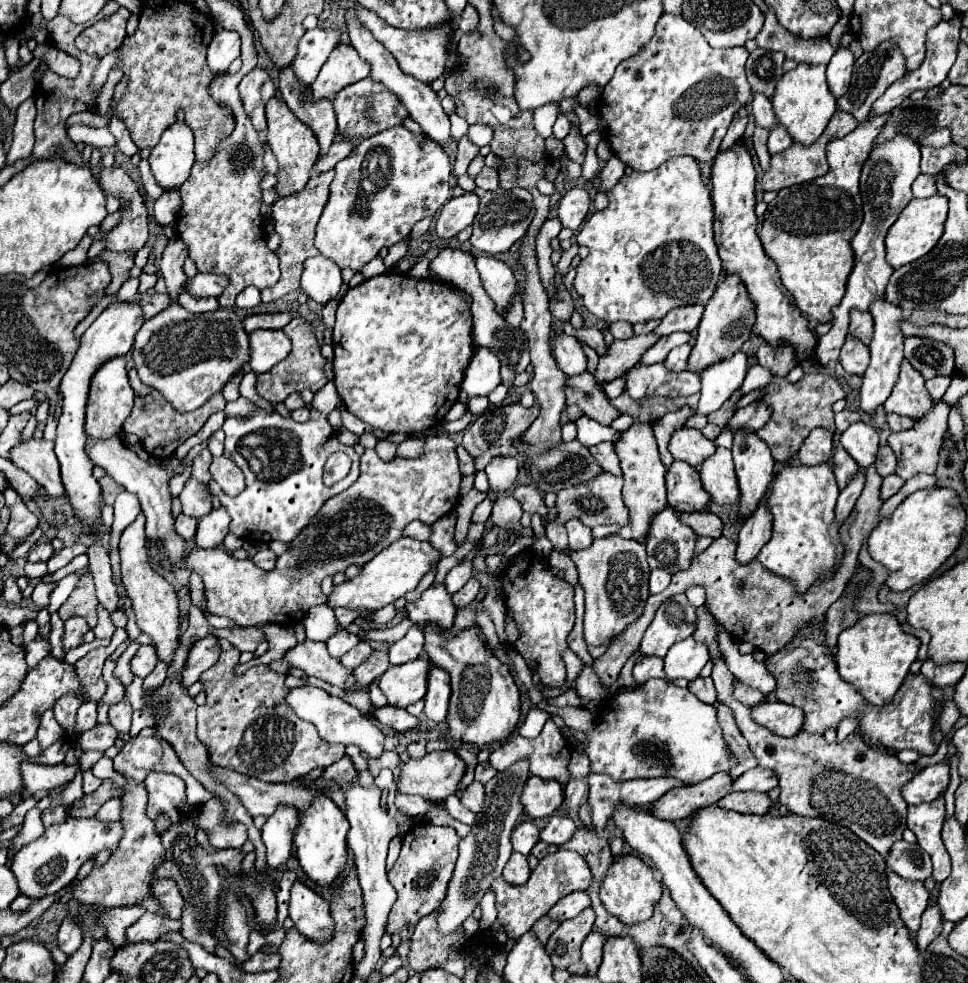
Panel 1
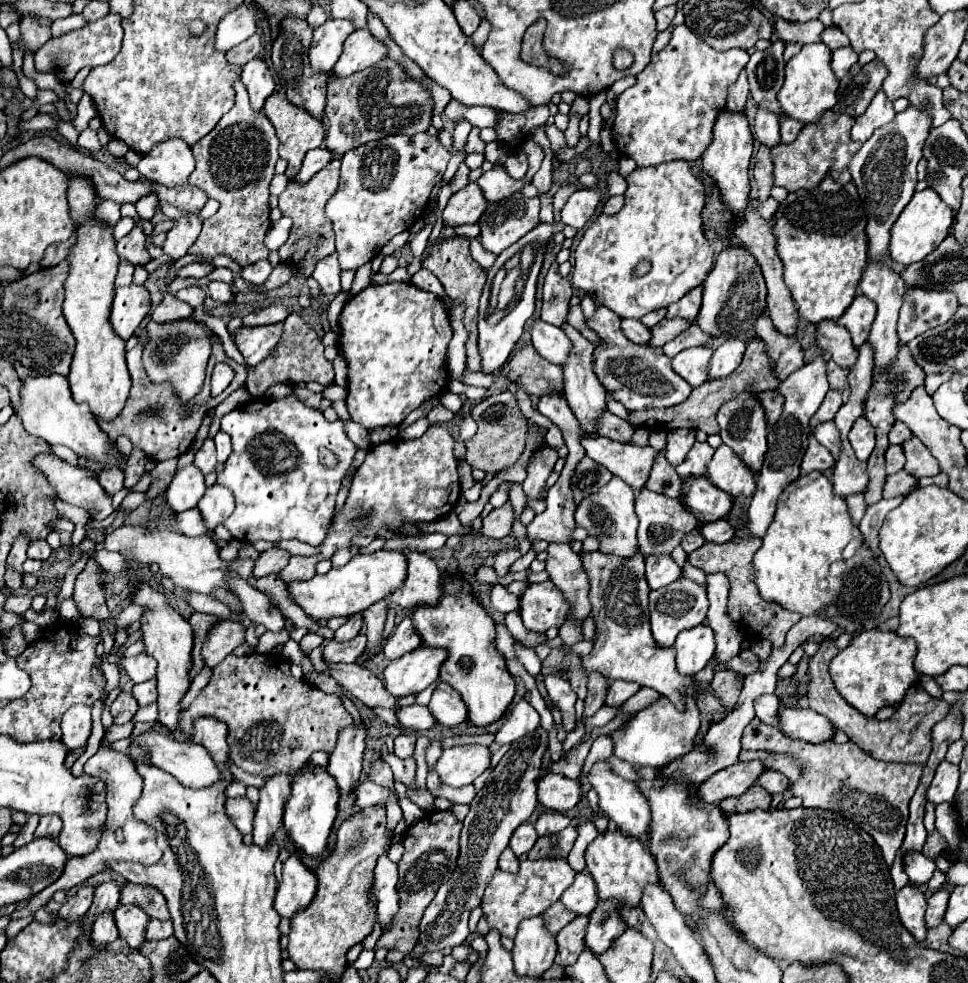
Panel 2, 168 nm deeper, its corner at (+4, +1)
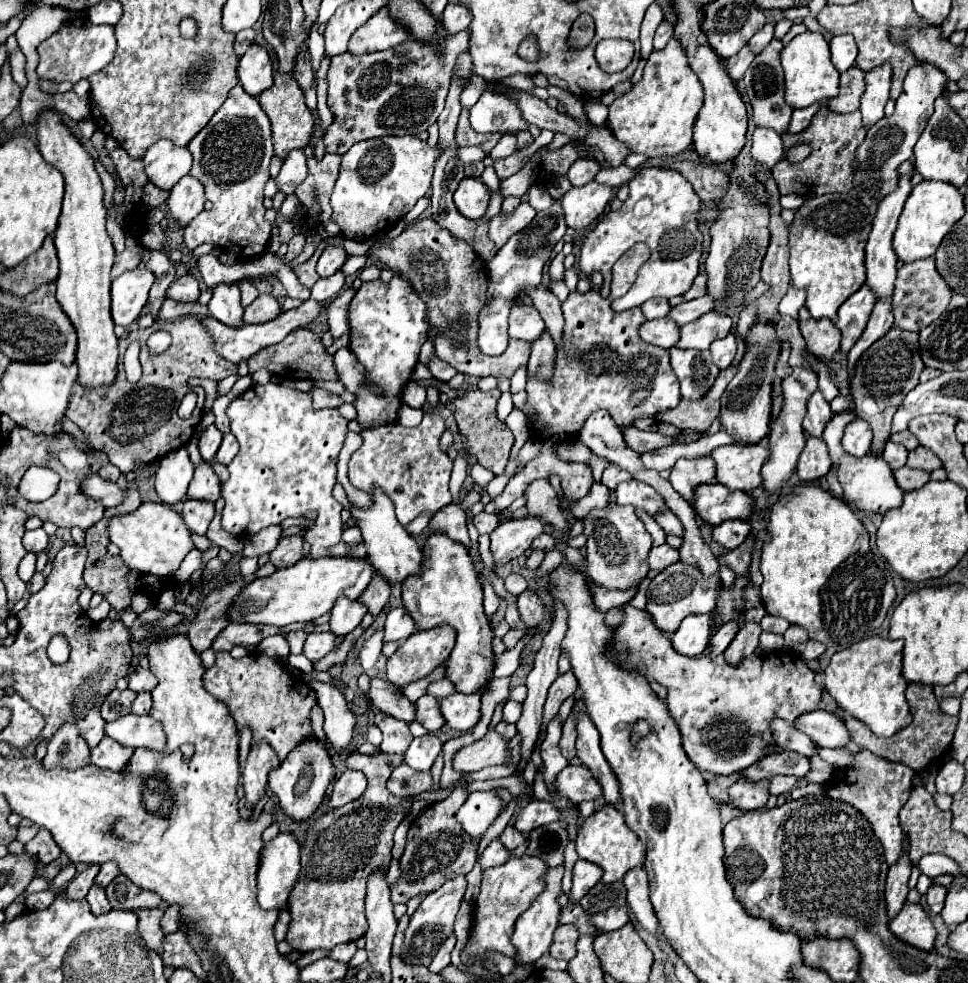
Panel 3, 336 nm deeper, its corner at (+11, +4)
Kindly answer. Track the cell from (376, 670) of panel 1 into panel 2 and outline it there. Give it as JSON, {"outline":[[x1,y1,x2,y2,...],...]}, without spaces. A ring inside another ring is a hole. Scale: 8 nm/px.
{"outline":[[383,598,381,602,375,602,373,606,369,606,363,612,365,618,365,626,367,626,367,648,373,648,381,642,381,634,383,634,383,626,387,620,387,610,389,610,389,600]]}

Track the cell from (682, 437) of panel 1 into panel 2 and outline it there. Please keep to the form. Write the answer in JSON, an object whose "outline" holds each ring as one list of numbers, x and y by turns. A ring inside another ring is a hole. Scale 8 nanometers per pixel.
{"outline":[[695,442,695,446,691,448,691,452,687,454,687,458,683,460,683,464,679,464,675,470,677,474,685,480,691,476,707,476,707,464,713,458,713,448,707,442]]}

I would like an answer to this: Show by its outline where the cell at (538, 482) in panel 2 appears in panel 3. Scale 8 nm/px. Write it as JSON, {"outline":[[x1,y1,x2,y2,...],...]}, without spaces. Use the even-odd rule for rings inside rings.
{"outline":[[536,479,524,491,526,509,532,517,542,517,546,523,552,523,556,529,566,529,566,515,560,513,560,503,556,491,546,479]]}

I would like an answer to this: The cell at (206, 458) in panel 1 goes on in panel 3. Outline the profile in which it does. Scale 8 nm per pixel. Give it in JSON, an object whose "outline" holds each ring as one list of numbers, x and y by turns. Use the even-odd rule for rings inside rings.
{"outline":[[212,425,208,429,204,429,204,433,200,435,200,455,204,457,204,461,212,461,218,447,220,447,220,441,222,441,222,433]]}

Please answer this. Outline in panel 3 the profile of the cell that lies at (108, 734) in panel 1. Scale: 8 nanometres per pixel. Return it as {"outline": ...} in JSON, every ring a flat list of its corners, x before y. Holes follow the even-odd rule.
{"outline":[[146,691,146,693,138,693,136,701,132,703,132,713,134,715,148,715,152,709,152,695]]}

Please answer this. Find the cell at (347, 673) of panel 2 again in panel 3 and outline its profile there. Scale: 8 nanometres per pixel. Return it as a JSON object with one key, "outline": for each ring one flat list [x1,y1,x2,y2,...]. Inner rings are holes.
{"outline":[[370,679,368,697,374,707,378,707,384,715,402,719,402,721,414,721,414,705,404,697,402,689,394,687,392,683,384,679]]}

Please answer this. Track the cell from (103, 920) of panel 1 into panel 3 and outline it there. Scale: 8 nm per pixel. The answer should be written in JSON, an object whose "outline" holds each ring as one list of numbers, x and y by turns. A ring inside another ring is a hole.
{"outline":[[156,907,156,909,138,909,134,911,134,915,138,915,138,931,140,937,144,939,146,947,160,951,162,945,162,929,160,929,160,917,164,913,164,907]]}

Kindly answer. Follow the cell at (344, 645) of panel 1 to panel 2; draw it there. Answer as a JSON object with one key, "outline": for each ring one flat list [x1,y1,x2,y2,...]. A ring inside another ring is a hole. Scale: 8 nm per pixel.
{"outline":[[357,612,357,614,353,614,353,616,349,616,349,620,335,632,335,640,339,640,339,642,345,642,345,640,351,640,351,638,355,638,357,634,359,634,359,630,361,630,361,626,363,626,363,616]]}

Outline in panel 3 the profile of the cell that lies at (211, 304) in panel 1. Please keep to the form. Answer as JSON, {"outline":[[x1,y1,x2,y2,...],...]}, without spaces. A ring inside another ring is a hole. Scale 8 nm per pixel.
{"outline":[[184,275,170,285,166,295,174,301,196,301,200,297,198,281,192,275]]}

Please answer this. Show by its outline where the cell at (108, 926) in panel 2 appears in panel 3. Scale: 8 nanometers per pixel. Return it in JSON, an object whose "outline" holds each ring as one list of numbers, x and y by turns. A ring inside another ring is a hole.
{"outline":[[92,885,90,893,86,895,86,901,90,903,90,909,94,911,94,915,104,915,106,911,110,911,110,909,112,909,112,907,110,907,110,903,108,903,108,899,106,899,104,889,102,889,102,887,98,887,98,885]]}

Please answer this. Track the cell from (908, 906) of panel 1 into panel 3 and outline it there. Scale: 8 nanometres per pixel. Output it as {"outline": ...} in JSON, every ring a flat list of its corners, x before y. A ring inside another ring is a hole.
{"outline":[[904,903,902,911,890,921,890,931,906,941,908,945,914,945,924,951,932,951,936,931,932,927,930,917,922,909,920,903]]}

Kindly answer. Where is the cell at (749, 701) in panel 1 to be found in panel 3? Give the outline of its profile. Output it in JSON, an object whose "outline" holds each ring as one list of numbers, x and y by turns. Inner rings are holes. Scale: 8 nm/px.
{"outline":[[774,719,774,723,770,723,770,731,774,735,776,745,784,747,786,751,796,751,804,757,814,755,814,743,810,741,810,737,788,725,784,719]]}

